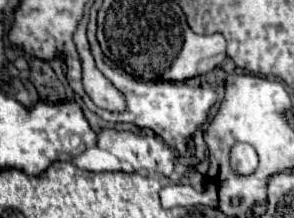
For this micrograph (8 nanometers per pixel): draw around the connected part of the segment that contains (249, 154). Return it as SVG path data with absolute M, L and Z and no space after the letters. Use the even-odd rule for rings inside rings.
M236 143L230 151L230 159L232 159L232 171L236 175L252 175L258 167L256 151L248 143Z

